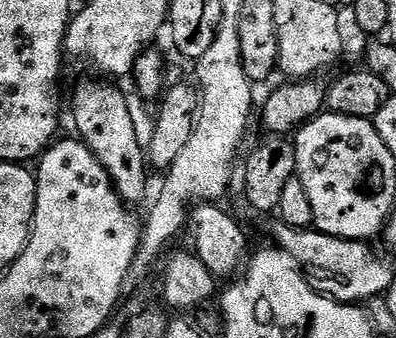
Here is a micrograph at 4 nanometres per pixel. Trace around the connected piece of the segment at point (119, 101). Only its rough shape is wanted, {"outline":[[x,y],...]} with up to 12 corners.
{"outline":[[82,82],[77,137],[127,204],[146,198],[147,151],[121,85]]}

